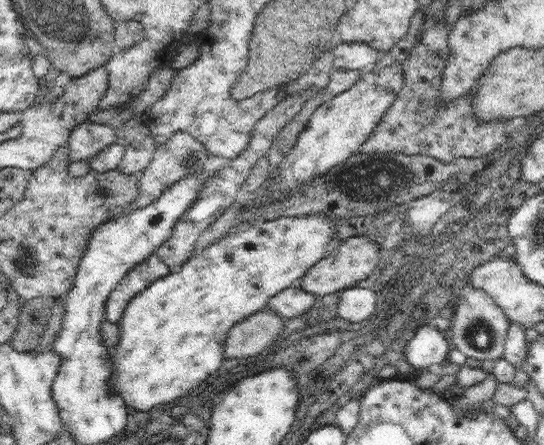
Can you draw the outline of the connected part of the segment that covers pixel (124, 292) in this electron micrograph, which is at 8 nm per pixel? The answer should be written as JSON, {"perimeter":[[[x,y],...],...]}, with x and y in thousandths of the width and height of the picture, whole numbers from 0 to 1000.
{"perimeter":[[[281,566],[267,587],[248,596],[233,618],[208,647],[193,679],[195,719],[219,726],[233,685],[248,663],[270,649],[287,627],[303,622],[314,609],[309,596]]]}

